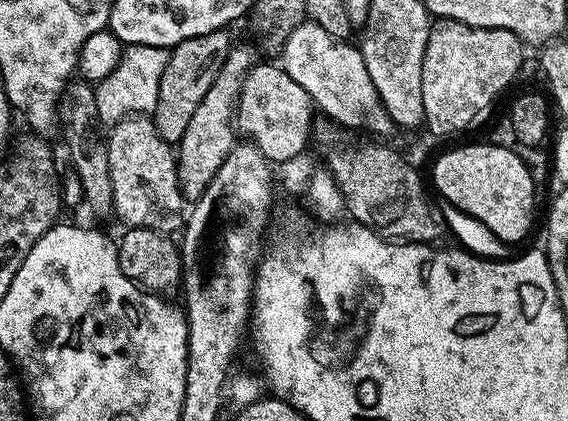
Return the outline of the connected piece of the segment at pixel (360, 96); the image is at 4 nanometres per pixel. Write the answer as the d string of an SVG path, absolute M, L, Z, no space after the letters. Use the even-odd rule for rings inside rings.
M305 21L291 32L282 49L282 65L294 80L312 97L313 107L340 126L365 126L376 134L388 134L394 124L366 72L366 60L351 41L330 36L318 24Z

